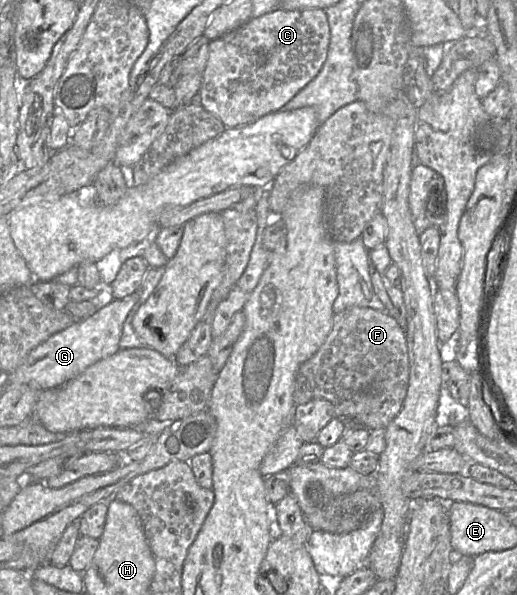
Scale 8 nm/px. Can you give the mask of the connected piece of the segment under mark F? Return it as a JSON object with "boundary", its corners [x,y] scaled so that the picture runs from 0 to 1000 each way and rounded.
{"boundary":[[[745,462],[743,476],[762,523],[750,526],[714,516],[681,514],[646,528],[642,551],[627,576],[578,617],[567,662],[573,682],[607,671],[631,671],[650,682],[650,699],[681,704],[714,723],[747,719],[770,697],[791,645],[791,595],[783,560],[787,523],[778,486],[758,479]]]}

